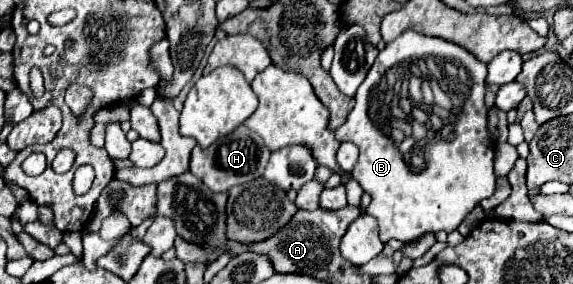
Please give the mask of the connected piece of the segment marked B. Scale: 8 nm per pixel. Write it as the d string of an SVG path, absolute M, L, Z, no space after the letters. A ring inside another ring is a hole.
M410 30L410 32L400 34L394 42L386 44L384 50L380 50L380 54L378 54L374 66L370 68L366 80L360 84L360 88L358 88L358 92L356 92L356 96L354 96L356 104L354 104L352 112L348 114L346 122L344 122L340 128L334 130L334 136L336 136L336 140L340 140L340 142L348 140L348 142L354 142L354 144L360 148L360 158L358 158L354 170L352 170L352 176L360 182L362 190L372 196L372 202L370 202L370 206L366 208L366 212L370 212L370 216L374 216L374 218L378 220L380 240L382 240L382 242L388 242L390 238L396 238L396 240L402 240L402 242L410 242L410 240L416 240L418 236L422 236L422 234L426 234L426 232L440 232L440 230L452 232L452 230L456 230L456 228L460 226L460 222L466 218L466 214L468 214L480 200L484 200L484 198L488 198L490 194L494 194L494 184L496 184L496 176L494 176L494 142L492 142L492 138L490 138L490 134L488 134L488 130L486 130L486 114L488 114L488 110L486 110L486 106L484 106L484 92L486 92L486 82L484 82L484 80L486 80L486 64L482 64L480 60L476 60L476 58L474 58L470 52L466 52L462 46L452 44L452 42L448 42L448 40L442 40L442 38L424 36L424 34L418 34L418 32L412 32L412 30ZM422 58L434 58L434 60L438 62L438 68L442 70L442 76L444 76L444 82L446 82L446 92L448 92L448 96L452 98L452 110L450 110L450 116L448 116L446 126L442 128L442 132L438 132L438 134L432 138L432 142L424 148L424 166L422 166L418 172L412 172L410 166L408 166L406 162L402 162L402 152L398 150L398 144L392 140L392 126L394 126L398 120L402 120L402 126L404 126L404 118L412 118L412 114L410 114L410 112L412 112L412 106L410 106L410 100L408 100L410 64L412 64L412 62L418 62L418 60L422 60Z

